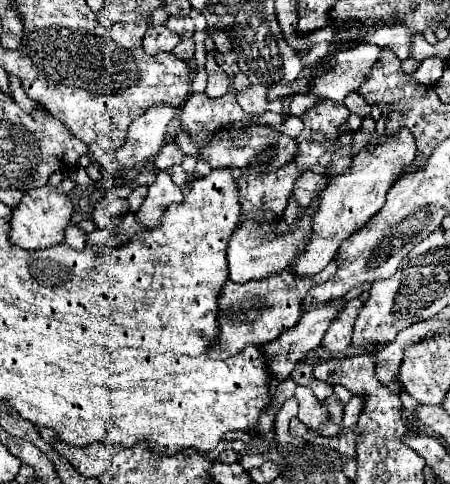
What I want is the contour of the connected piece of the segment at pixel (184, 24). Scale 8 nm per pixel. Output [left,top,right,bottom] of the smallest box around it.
[166,16,194,38]

